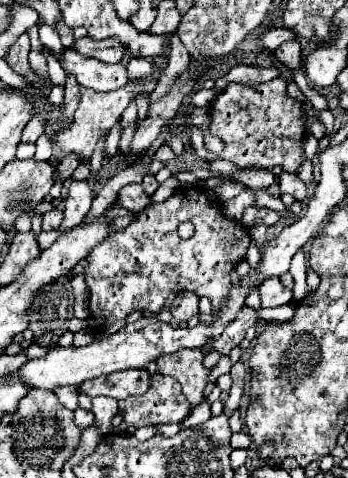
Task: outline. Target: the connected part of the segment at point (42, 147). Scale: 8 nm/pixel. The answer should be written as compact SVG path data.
M43 134L36 141L37 150L34 158L39 161L48 161L52 156L53 144L51 139Z

